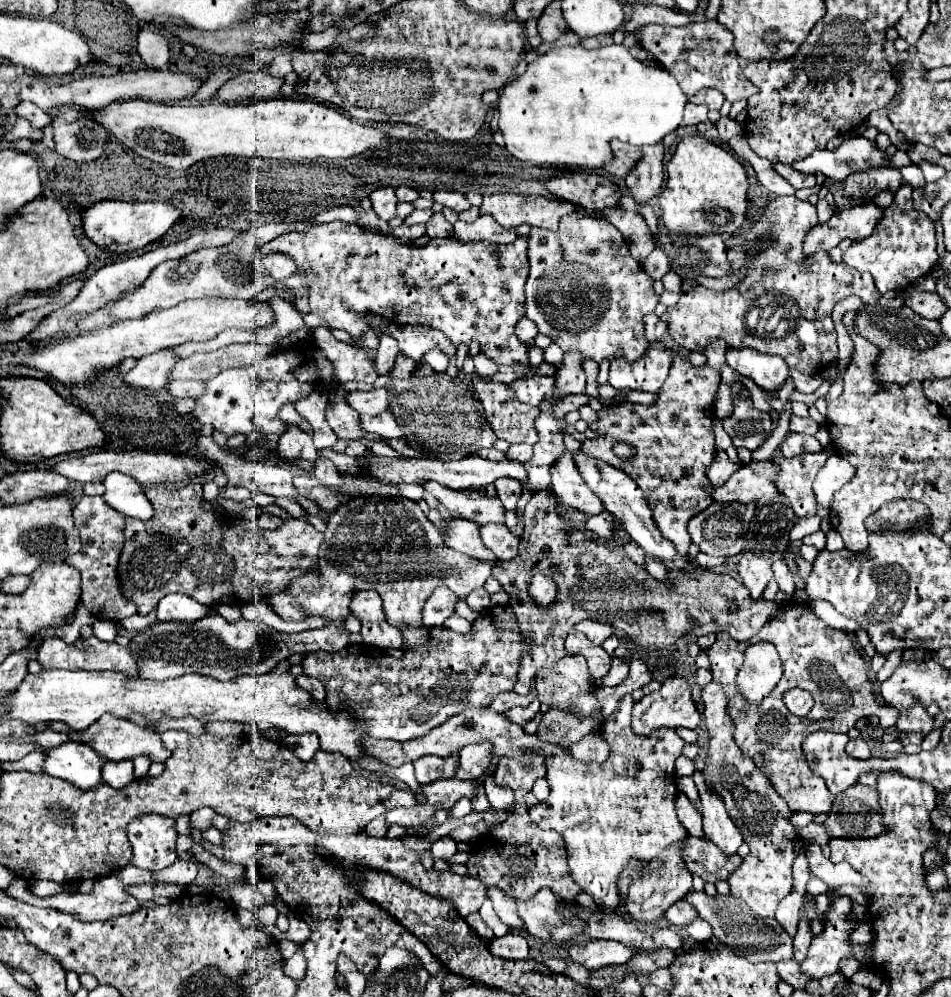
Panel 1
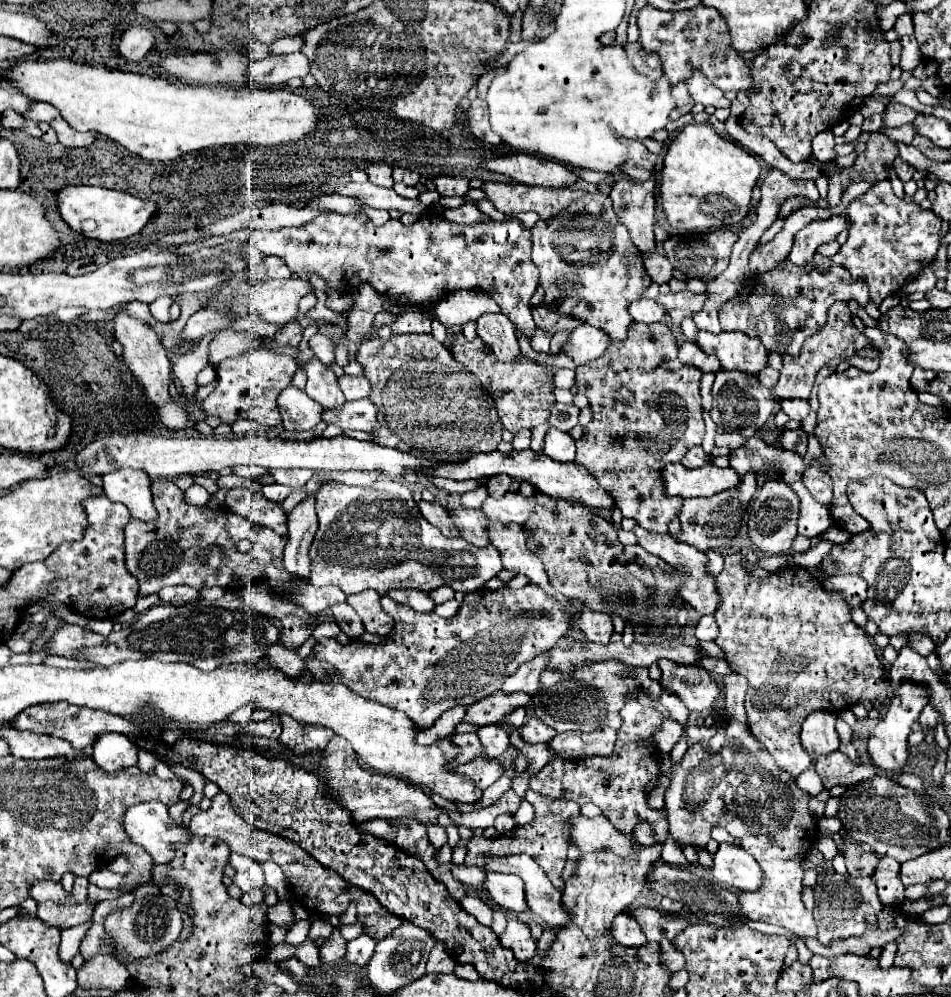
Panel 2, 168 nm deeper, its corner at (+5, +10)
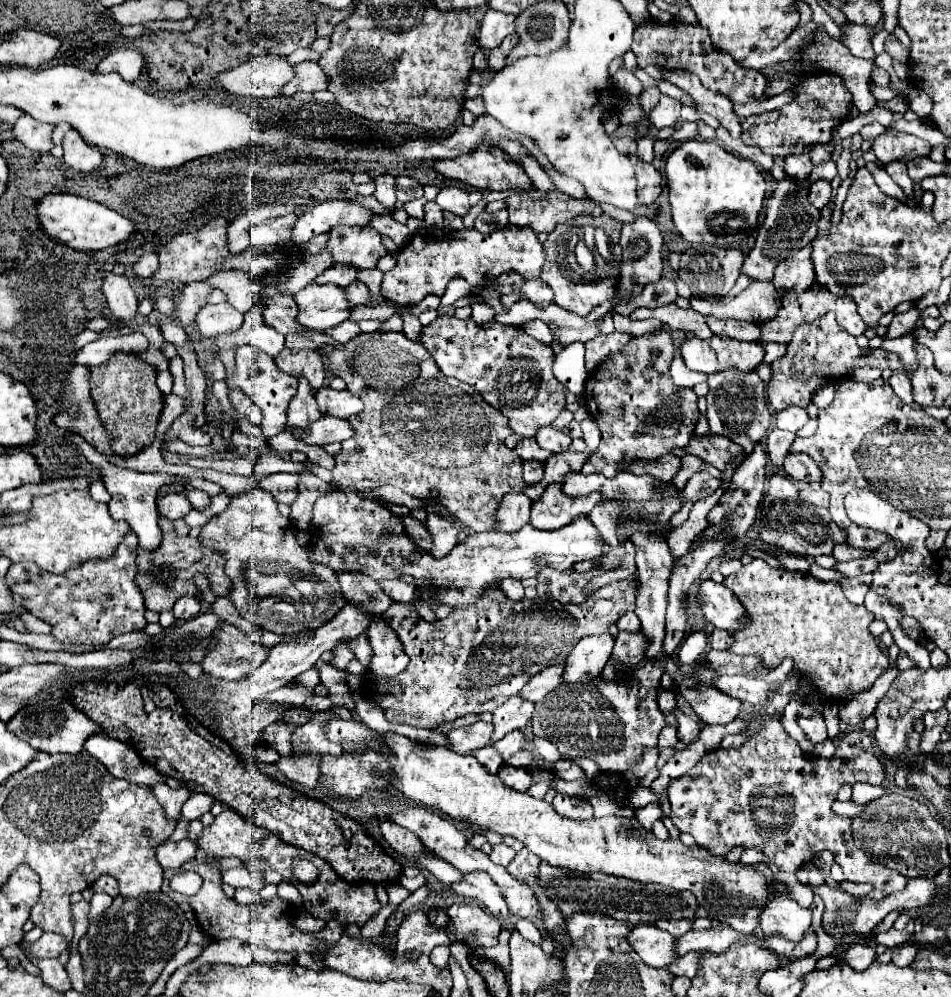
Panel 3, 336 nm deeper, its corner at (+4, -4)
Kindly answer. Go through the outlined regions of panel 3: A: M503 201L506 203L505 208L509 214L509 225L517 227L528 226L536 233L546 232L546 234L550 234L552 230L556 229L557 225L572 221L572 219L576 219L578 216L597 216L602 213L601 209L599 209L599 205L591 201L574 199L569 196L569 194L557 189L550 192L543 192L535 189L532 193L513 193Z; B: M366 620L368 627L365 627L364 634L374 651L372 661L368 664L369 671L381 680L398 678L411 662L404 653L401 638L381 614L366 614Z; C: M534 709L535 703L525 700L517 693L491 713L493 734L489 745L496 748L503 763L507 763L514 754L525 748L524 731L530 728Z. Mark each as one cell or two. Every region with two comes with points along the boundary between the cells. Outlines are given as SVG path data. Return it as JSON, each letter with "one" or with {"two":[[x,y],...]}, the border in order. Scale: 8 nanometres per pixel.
{"A":"one","B":"one","C":{"two":[[523,731],[520,729],[512,730],[490,744]]}}

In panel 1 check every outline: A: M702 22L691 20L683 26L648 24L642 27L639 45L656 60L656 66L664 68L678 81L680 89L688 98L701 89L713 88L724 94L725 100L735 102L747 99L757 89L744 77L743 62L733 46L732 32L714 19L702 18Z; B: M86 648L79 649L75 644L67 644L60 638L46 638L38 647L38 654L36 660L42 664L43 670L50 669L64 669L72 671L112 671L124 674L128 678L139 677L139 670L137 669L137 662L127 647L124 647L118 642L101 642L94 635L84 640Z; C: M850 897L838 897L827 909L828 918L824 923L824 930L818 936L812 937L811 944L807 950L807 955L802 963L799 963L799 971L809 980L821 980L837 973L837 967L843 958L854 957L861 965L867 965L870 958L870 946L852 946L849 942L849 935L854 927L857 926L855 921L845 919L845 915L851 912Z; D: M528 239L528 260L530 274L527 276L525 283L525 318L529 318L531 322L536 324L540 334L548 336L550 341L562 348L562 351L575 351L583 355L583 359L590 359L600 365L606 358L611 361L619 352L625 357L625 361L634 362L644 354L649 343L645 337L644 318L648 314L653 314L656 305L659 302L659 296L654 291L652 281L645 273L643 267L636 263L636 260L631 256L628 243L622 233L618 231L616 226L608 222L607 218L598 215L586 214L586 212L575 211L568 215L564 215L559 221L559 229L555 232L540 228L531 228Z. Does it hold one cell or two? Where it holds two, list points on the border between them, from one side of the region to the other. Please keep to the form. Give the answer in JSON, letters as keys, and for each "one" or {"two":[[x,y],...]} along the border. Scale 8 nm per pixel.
{"A":"one","B":"one","C":"one","D":"one"}

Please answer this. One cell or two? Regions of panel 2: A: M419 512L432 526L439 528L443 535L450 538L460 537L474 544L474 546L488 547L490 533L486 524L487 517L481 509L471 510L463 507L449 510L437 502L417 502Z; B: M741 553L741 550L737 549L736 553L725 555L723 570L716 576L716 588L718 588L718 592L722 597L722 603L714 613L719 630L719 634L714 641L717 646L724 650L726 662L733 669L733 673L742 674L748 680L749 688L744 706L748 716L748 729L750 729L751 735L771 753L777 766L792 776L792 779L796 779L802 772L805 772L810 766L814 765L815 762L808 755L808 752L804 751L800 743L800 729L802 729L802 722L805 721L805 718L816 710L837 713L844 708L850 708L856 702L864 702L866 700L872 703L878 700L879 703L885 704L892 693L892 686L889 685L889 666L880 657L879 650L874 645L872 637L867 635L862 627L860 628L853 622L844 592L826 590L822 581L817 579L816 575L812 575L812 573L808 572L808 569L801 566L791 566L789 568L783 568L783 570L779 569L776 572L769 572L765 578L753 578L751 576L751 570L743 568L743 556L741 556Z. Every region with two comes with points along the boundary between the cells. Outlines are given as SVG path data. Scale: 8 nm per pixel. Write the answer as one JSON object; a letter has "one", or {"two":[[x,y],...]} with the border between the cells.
{"A":{"two":[[447,509],[447,515],[459,531],[460,536]]},"B":"one"}

